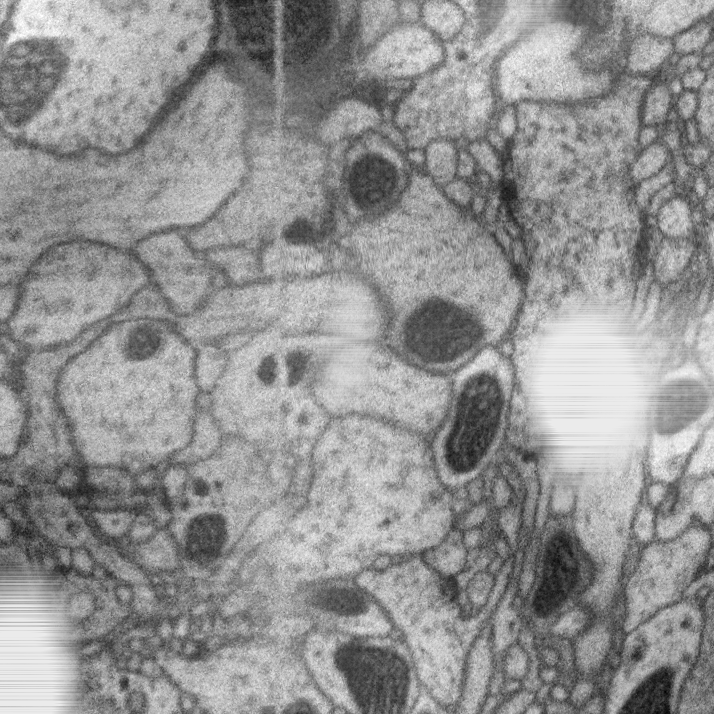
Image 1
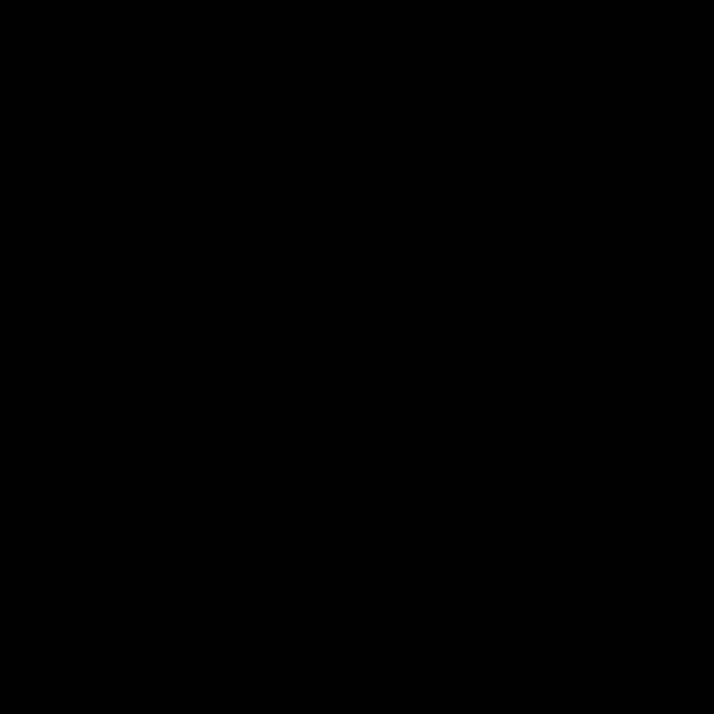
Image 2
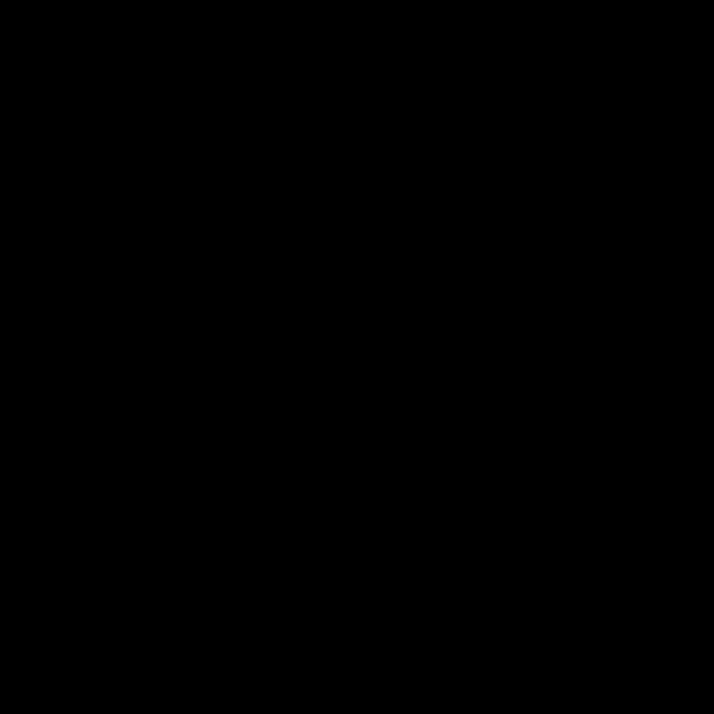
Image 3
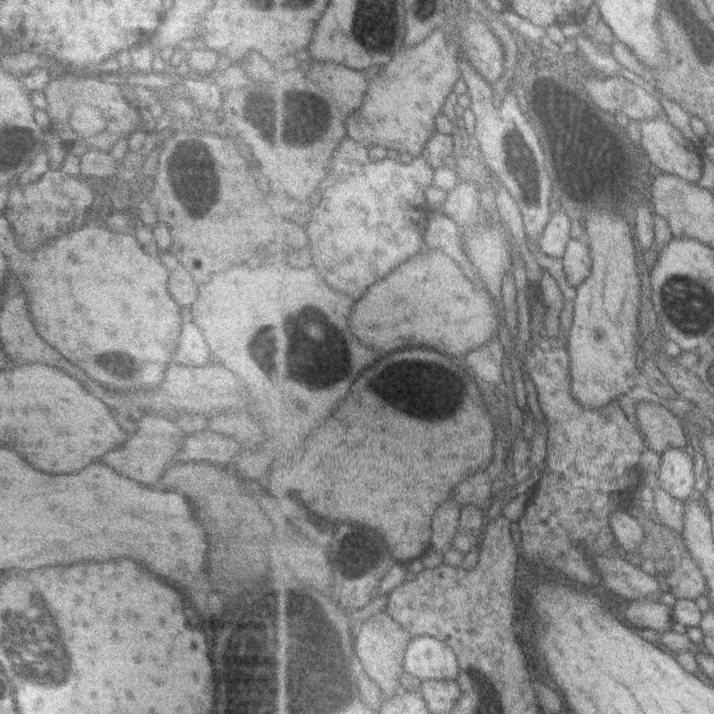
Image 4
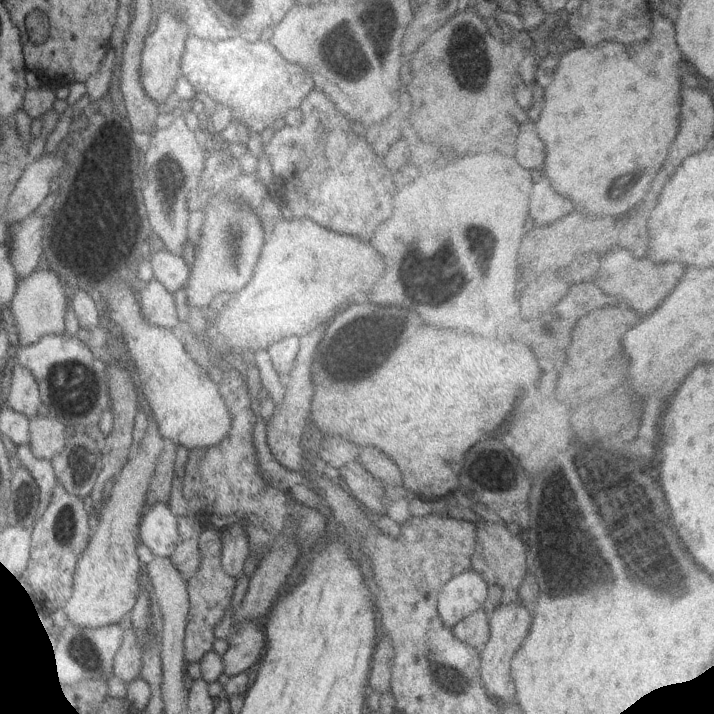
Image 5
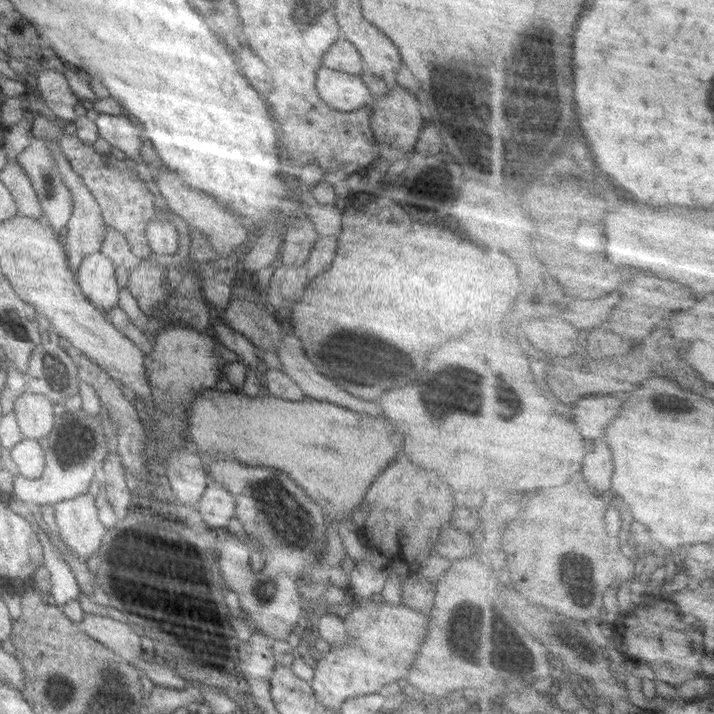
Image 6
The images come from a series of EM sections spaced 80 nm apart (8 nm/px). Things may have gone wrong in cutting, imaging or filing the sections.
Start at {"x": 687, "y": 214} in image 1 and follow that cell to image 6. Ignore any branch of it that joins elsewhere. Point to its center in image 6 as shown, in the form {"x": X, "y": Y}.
{"x": 96, "y": 277}

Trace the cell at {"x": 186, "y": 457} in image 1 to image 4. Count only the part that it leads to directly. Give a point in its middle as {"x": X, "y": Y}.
{"x": 182, "y": 288}

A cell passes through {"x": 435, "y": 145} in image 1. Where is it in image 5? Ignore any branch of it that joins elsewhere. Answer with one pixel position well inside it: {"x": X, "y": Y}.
{"x": 385, "y": 471}

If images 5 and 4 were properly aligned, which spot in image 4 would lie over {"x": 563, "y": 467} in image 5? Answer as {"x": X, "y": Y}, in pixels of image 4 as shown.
{"x": 286, "y": 588}

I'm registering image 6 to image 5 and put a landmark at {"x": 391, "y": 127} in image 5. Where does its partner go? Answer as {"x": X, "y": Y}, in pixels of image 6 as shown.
{"x": 475, "y": 548}

